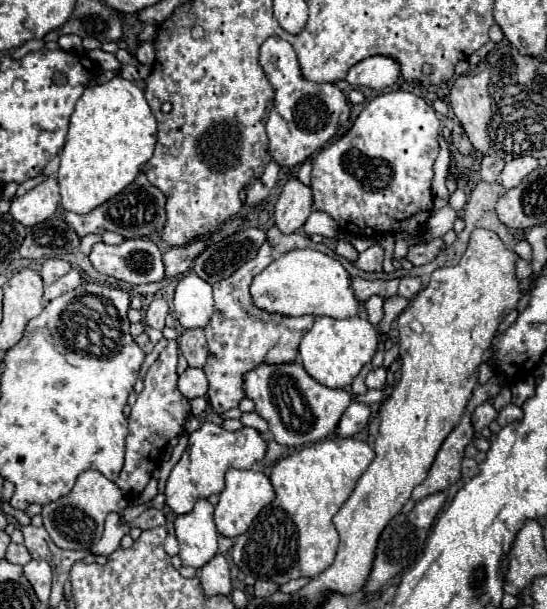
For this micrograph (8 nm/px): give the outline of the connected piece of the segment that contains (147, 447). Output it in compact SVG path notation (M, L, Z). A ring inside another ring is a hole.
M169 342L167 348L159 354L157 362L147 370L147 374L143 378L145 388L137 396L137 402L133 404L131 414L129 414L125 466L115 484L131 498L135 498L137 494L141 494L145 490L147 482L153 476L153 470L157 468L157 464L161 460L161 448L165 448L171 438L175 438L183 432L185 422L191 416L191 404L179 392L177 378L179 378L177 376L177 342Z

